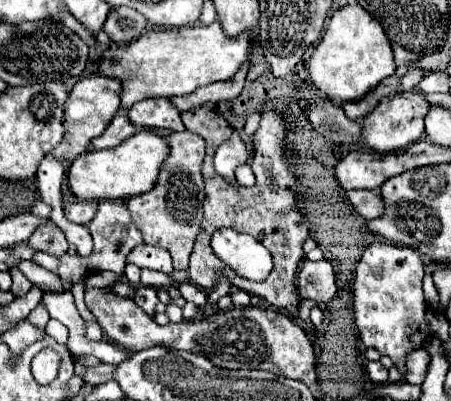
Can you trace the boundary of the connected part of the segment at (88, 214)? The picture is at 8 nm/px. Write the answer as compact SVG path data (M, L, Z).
M68 201L64 203L64 215L68 221L72 223L80 223L80 225L88 225L88 221L92 221L92 217L96 215L98 205L92 201Z

